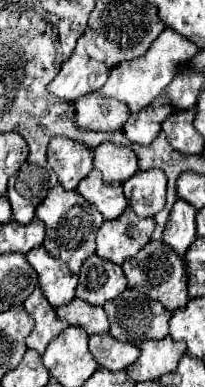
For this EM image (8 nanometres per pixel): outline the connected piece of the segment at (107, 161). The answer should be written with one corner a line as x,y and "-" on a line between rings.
102,143
94,149
94,169
102,173
104,183
122,183
138,171
138,159
128,147

